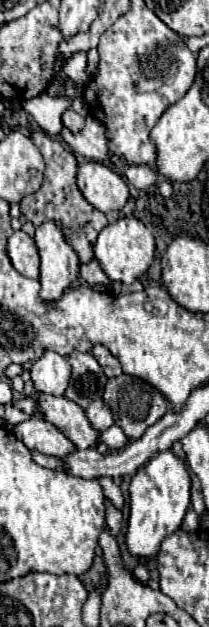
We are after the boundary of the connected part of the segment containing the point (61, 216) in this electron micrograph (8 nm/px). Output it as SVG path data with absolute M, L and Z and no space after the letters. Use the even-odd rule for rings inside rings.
M42 129L32 131L30 139L40 149L40 153L42 153L42 157L46 161L46 169L44 169L44 183L42 183L40 191L24 197L20 201L20 211L34 225L40 225L46 219L54 219L60 225L64 225L64 233L66 233L70 245L78 253L80 261L86 263L86 261L90 261L94 257L92 247L96 243L98 233L108 225L108 219L106 219L106 215L102 211L92 207L82 197L82 193L78 191L78 185L76 185L76 157L70 151L66 151L60 141L52 139Z

